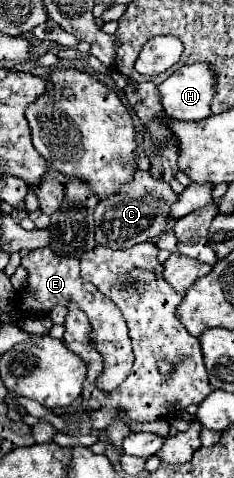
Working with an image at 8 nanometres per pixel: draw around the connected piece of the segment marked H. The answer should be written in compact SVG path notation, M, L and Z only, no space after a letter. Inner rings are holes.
M207 63L183 65L159 85L165 115L179 121L199 121L211 115L215 73Z

